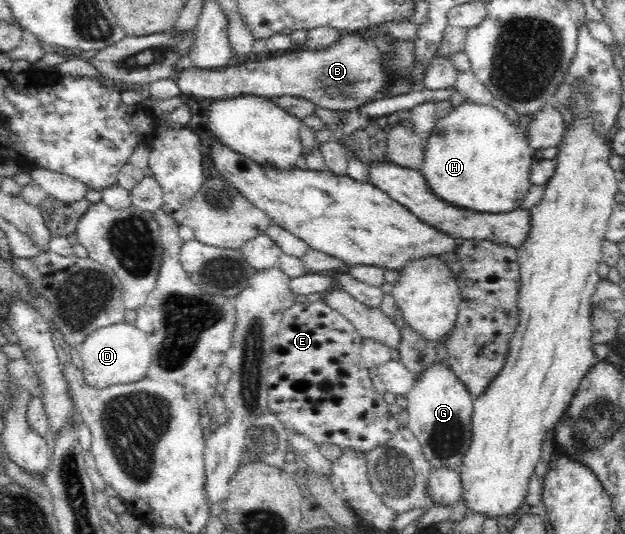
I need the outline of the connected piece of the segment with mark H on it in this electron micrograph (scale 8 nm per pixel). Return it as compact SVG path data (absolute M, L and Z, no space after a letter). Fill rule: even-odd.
M464 101L434 123L435 127L425 143L425 156L419 170L438 199L480 214L504 214L520 208L532 185L530 169L533 151L519 125L514 125L503 116L504 114L500 114L492 105L480 106Z

